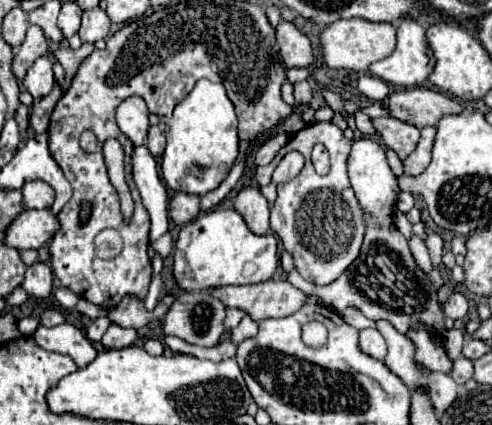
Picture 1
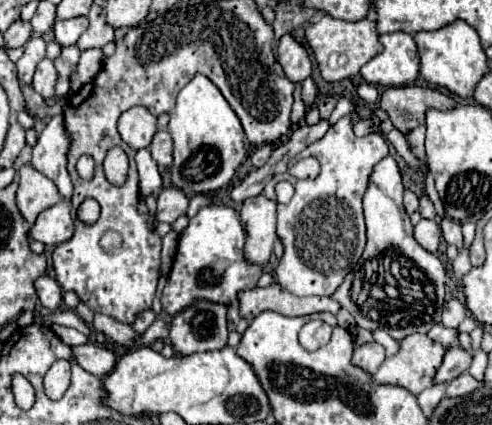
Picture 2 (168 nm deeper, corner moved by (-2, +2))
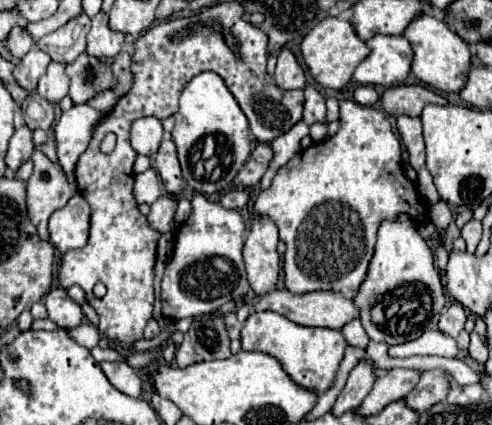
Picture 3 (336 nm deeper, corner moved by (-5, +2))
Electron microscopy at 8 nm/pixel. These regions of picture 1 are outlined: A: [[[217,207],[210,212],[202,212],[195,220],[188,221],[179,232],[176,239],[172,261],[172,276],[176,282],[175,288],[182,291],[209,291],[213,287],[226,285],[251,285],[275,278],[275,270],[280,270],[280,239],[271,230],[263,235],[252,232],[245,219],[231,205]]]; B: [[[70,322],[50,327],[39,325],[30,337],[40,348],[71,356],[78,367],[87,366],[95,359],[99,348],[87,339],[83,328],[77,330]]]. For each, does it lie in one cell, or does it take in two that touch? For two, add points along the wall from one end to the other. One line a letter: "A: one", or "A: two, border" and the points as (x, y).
A: one
B: one

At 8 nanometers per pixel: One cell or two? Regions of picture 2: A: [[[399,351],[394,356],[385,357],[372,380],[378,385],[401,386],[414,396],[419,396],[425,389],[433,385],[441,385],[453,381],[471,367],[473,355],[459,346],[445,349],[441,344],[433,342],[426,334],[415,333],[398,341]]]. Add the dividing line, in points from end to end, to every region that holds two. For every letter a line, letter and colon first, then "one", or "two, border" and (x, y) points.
A: two, border (446, 349), (442, 361), (433, 376), (434, 384)

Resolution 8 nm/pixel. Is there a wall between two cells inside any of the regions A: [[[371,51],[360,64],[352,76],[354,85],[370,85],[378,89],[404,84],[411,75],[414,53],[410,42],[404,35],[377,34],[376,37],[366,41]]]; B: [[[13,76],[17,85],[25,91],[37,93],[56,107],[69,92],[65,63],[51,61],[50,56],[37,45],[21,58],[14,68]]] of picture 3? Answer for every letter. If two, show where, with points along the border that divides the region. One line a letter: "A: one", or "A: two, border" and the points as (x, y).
A: one
B: two, border (51, 61), (47, 64), (36, 83), (35, 91)

